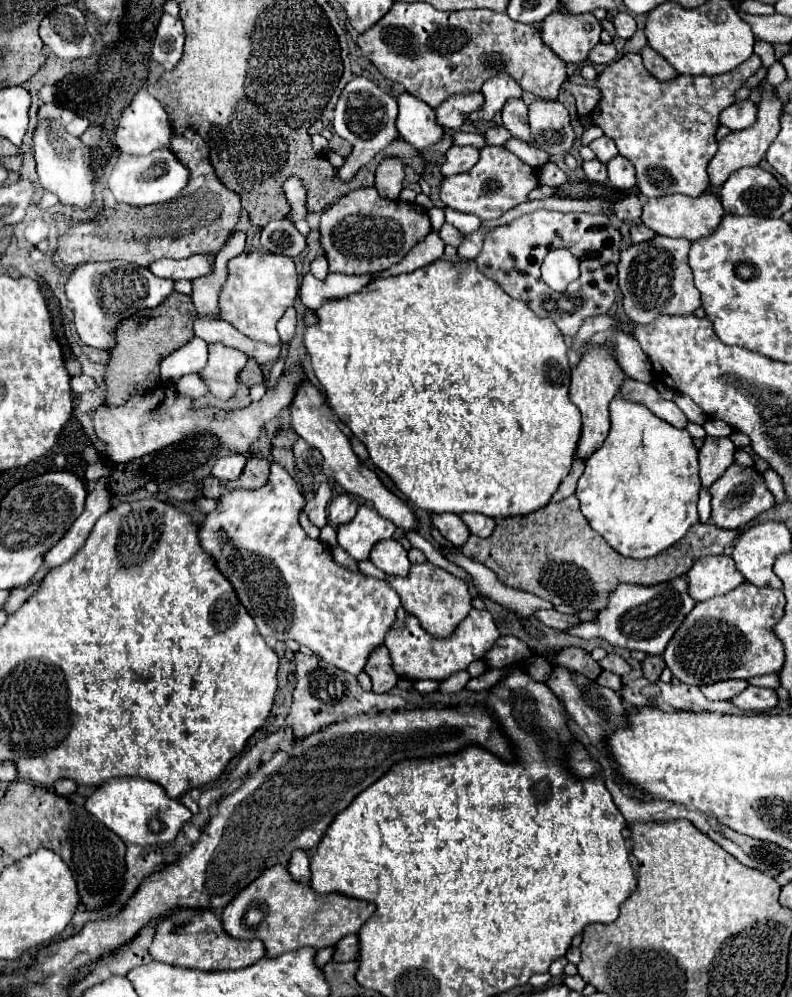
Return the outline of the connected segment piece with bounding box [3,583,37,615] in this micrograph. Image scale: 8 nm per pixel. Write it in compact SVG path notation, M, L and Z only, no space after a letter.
M37 583L29 585L29 587L25 587L25 589L13 589L13 591L9 593L5 605L3 605L3 611L5 611L7 615L13 615L13 613L27 601L27 597L33 595L35 591L37 591Z

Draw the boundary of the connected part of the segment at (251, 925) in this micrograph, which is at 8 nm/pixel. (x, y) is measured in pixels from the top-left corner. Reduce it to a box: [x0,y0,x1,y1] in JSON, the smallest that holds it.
[221,865,373,957]

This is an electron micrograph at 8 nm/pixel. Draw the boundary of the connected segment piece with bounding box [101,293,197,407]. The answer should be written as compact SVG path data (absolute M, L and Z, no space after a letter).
M171 293L159 307L137 311L135 315L123 319L115 331L115 345L109 349L109 361L105 365L105 405L125 403L127 393L133 389L151 389L159 383L159 365L175 349L183 347L193 337L193 319L197 311L193 309L191 297L183 293Z

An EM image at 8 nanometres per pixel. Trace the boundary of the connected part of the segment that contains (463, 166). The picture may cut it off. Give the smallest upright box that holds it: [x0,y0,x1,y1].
[441,145,479,175]

